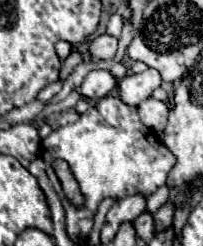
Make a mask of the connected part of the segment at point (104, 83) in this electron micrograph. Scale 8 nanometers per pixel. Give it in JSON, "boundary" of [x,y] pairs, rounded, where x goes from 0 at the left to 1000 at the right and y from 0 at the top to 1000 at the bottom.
{"boundary":[[[448,289],[429,313],[419,313],[419,329],[409,329],[409,346],[389,354],[389,378],[419,394],[419,402],[438,402],[438,411],[478,411],[478,402],[498,402],[498,394],[517,394],[517,386],[537,386],[547,370],[557,370],[557,354],[567,354],[567,313],[537,297],[537,289]]]}

